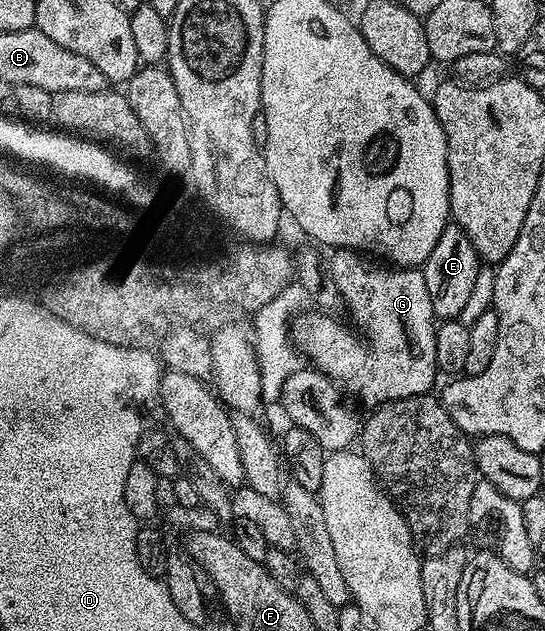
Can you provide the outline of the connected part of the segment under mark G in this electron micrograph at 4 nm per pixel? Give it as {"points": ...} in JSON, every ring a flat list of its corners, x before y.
{"points":[[356,251,345,252,343,257,344,261,336,261,333,265,331,262,330,277,339,289,346,309,348,305,349,315,356,320,356,325,364,336,364,342,360,342,358,334,351,333,344,325,339,325,335,321,335,316,325,315,320,311,308,314,305,312,299,318,301,321,297,320,294,325,294,345,301,358,311,368,335,381,349,398,357,397,362,404,368,405,367,407,431,394,432,384,435,383,436,377,438,378,434,359,434,339,438,320,431,310,430,296,426,291,426,282,421,270,416,267,389,267]]}

